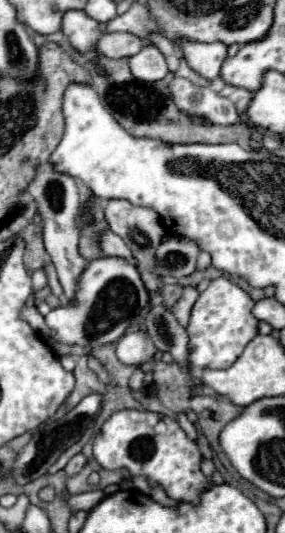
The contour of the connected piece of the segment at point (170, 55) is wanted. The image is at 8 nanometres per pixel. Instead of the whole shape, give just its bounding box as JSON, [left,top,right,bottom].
[148,34,180,72]

